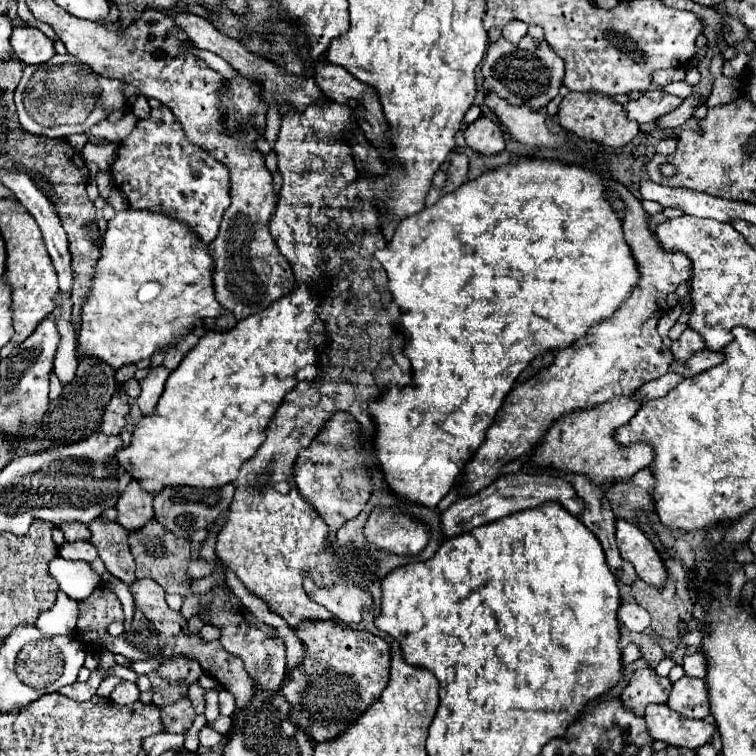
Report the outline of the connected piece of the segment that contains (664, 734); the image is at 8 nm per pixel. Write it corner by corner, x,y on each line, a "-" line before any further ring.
667,704
647,706
645,720
649,732
655,740
663,740
671,746
697,750
711,742
715,728
705,720
689,720
679,712
671,710

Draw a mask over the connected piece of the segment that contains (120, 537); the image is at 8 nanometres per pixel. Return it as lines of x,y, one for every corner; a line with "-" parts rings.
103,518
91,520
89,528
93,534
91,542
95,542
99,558
105,562
107,570
125,584
131,584
135,580
135,560
129,552
127,530
119,522
109,522

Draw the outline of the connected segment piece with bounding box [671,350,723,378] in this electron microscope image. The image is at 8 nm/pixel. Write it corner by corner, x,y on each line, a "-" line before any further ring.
701,350
697,354
693,354
689,360
685,362
679,362
679,360
673,360
671,362
671,370
673,372
679,372
681,376
697,376
717,364
723,362
723,352
713,352
713,350

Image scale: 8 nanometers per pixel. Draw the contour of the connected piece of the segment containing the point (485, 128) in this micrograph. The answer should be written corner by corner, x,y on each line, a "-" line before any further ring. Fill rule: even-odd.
481,116
465,130
467,146
481,154
497,154
505,150
505,134
491,118

